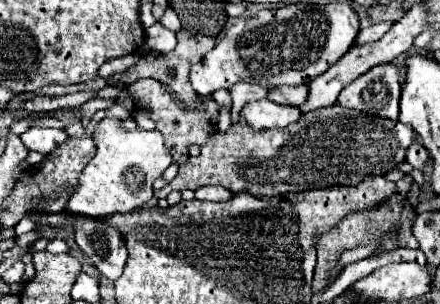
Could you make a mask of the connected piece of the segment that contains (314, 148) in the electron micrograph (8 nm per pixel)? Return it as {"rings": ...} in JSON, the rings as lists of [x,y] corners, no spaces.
{"rings":[[[339,105],[305,113],[297,123],[289,125],[287,129],[271,129],[263,133],[255,133],[245,121],[239,121],[237,125],[231,125],[231,129],[223,135],[213,133],[209,143],[201,147],[201,155],[191,157],[189,163],[181,165],[177,177],[162,189],[154,191],[154,196],[165,199],[169,191],[195,191],[205,185],[223,185],[233,193],[245,191],[261,197],[275,197],[291,191],[297,193],[309,189],[323,189],[333,185],[357,185],[361,183],[361,177],[385,175],[387,171],[393,171],[399,163],[403,163],[405,151],[409,149],[413,139],[415,131],[411,129],[411,125],[381,117],[369,117],[365,113],[357,113]]]}

